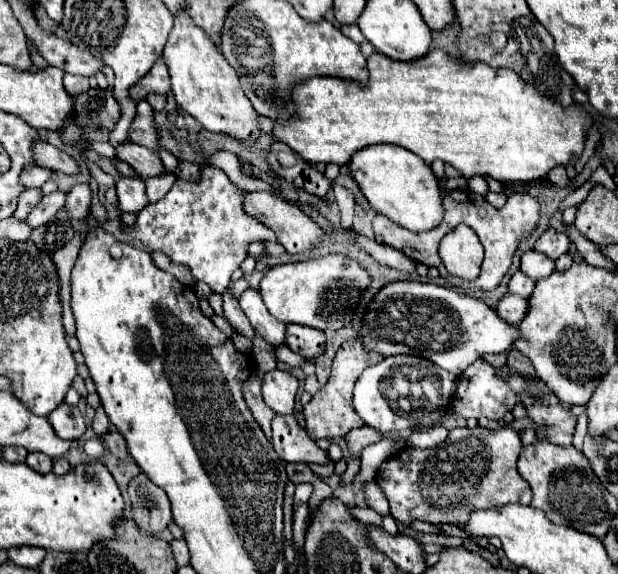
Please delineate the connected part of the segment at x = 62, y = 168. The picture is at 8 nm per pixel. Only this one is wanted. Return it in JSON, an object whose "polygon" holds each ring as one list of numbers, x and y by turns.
{"polygon":[[37,142,35,146,35,160,39,166,45,166,45,168,51,168,51,170,59,170,63,174,69,174,69,176,75,176,79,174,79,164,65,152,61,152,59,148,51,146,49,142]]}

